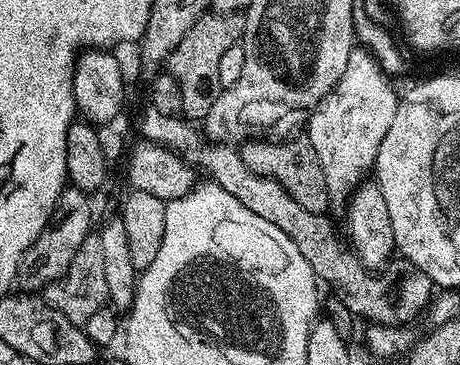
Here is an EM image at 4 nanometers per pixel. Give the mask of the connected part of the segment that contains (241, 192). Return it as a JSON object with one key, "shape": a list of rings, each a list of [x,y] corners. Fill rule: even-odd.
{"shape":[[[157,106],[150,108],[142,115],[141,138],[148,143],[155,143],[175,151],[183,163],[191,168],[203,171],[203,176],[209,177],[218,184],[220,189],[232,193],[244,209],[252,209],[252,213],[264,217],[264,221],[272,221],[276,229],[284,229],[292,241],[296,241],[296,249],[304,256],[304,261],[312,265],[315,275],[323,284],[331,287],[333,298],[344,301],[346,308],[355,317],[362,315],[374,325],[410,325],[413,319],[418,319],[427,310],[432,295],[426,292],[428,280],[420,269],[411,267],[405,261],[394,261],[381,271],[369,272],[358,262],[357,255],[345,242],[334,236],[334,223],[329,214],[317,215],[308,213],[296,197],[284,189],[272,177],[260,177],[260,173],[252,173],[248,165],[244,165],[241,150],[235,149],[229,143],[208,141],[201,130],[198,131],[193,122],[178,115],[160,113]]]}

